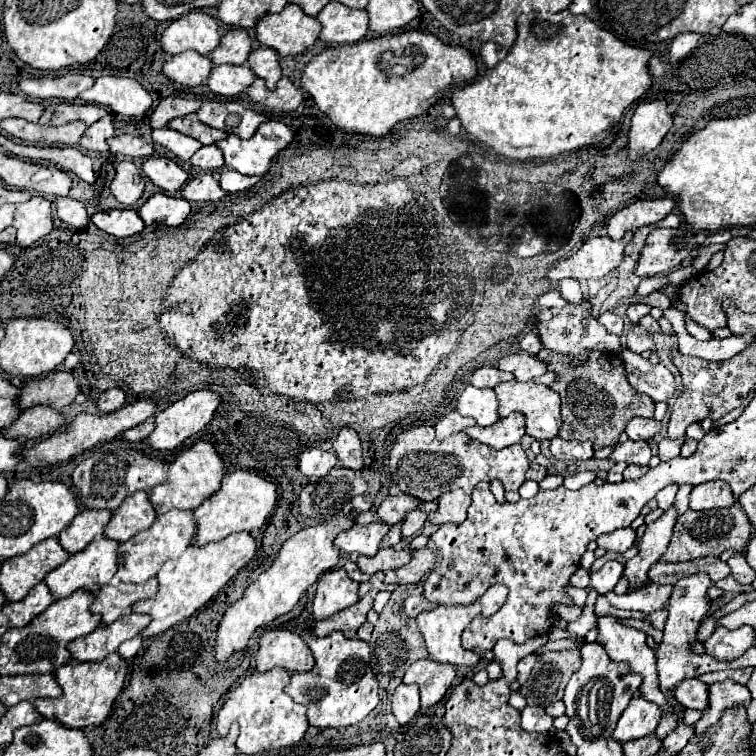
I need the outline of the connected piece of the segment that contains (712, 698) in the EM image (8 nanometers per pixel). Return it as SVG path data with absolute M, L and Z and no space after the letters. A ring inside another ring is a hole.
M724 680L724 682L716 682L708 686L708 710L702 714L700 722L696 724L696 734L702 734L706 728L718 722L724 708L734 706L734 704L748 704L750 700L752 696L748 688L732 680Z

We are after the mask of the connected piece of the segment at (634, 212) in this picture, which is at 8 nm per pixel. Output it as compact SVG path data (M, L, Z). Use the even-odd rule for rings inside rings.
M672 198L636 200L606 220L608 236L612 240L620 240L630 230L636 230L640 226L654 226L658 220L670 214L672 208L674 208Z

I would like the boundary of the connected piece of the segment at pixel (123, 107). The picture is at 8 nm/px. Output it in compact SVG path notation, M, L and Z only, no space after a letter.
M102 76L96 84L80 94L82 104L108 106L120 116L142 116L152 108L150 94L132 78Z

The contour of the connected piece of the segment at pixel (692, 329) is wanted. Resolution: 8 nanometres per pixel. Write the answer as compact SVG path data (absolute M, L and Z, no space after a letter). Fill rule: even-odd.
M688 315L685 316L685 322L688 333L694 338L701 341L709 341L714 338L714 336L712 336L712 334L708 330L701 328Z

